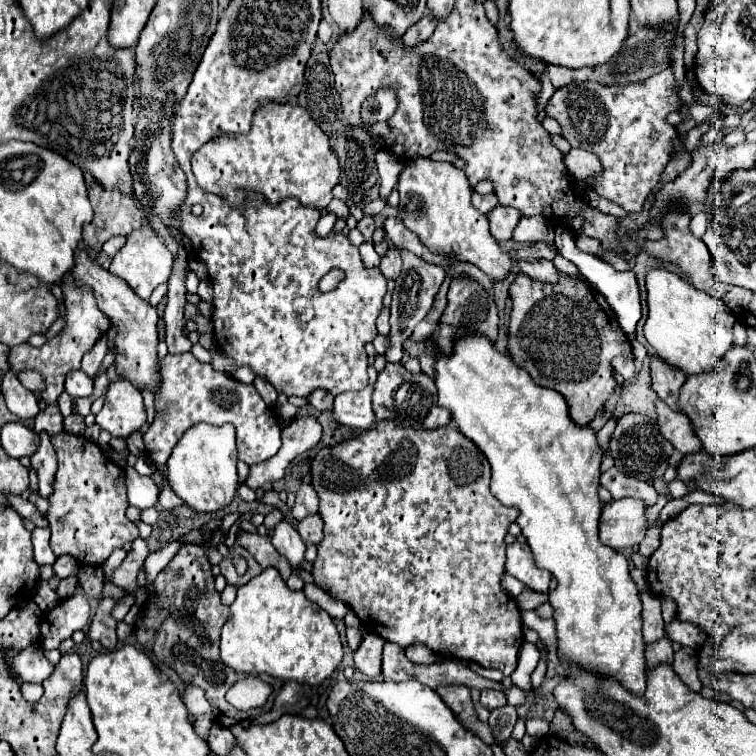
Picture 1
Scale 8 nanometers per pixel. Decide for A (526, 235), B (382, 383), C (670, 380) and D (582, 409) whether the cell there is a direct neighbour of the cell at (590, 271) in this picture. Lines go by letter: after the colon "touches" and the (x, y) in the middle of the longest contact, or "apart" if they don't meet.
A: touches (554, 235)
B: apart
C: apart
D: touches (609, 305)

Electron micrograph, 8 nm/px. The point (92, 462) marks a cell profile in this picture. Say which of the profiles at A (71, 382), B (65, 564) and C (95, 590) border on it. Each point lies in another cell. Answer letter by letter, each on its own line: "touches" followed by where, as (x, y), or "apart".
A: apart
B: touches (70, 556)
C: touches (90, 565)

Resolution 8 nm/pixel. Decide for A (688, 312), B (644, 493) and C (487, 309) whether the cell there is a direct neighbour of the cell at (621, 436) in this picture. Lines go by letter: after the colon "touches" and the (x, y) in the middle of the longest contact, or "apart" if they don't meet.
A: apart
B: touches (630, 476)
C: apart

